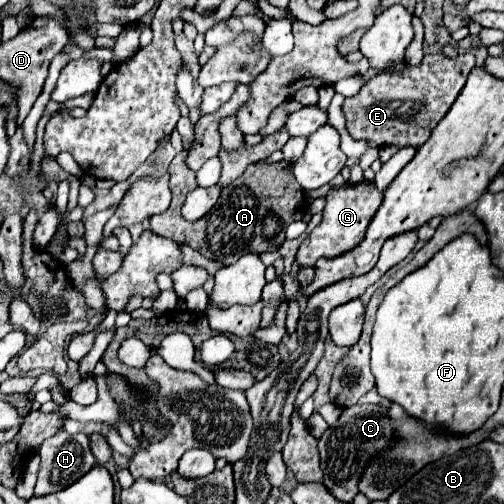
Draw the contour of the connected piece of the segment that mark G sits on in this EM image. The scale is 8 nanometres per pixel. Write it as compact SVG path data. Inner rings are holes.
M362 182L356 186L344 184L336 188L334 192L330 192L326 196L326 208L324 208L322 222L310 232L310 236L298 248L298 254L296 254L298 264L306 268L306 266L314 266L320 258L338 258L350 252L354 246L358 246L364 240L368 224L372 222L380 204L382 204L382 194L370 182Z

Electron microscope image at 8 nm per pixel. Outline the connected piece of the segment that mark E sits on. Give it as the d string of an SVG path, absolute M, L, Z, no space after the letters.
M438 52L424 56L418 66L410 66L404 72L378 74L368 80L356 96L344 100L342 112L346 116L346 130L354 140L368 140L370 146L376 148L386 144L420 148L464 88L474 62L476 58L470 52L462 52L456 60Z

